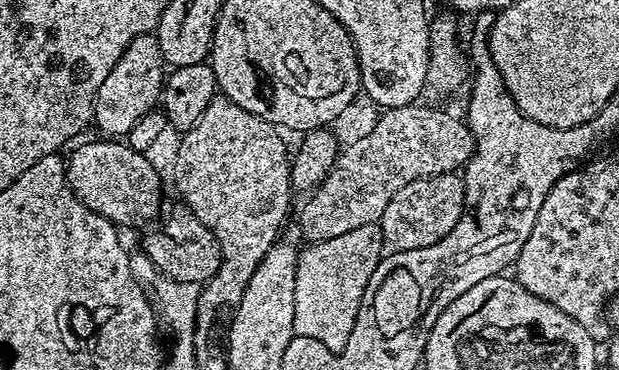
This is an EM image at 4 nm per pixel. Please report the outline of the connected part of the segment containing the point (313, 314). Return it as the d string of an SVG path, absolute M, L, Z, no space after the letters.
M343 232L343 236L335 236L335 240L323 240L306 245L297 256L295 272L295 320L293 332L296 336L307 336L311 340L319 340L328 350L340 352L347 344L347 336L351 336L351 328L355 328L355 316L359 312L359 304L363 300L363 292L367 288L367 280L371 280L371 272L380 264L385 238L379 232Z

